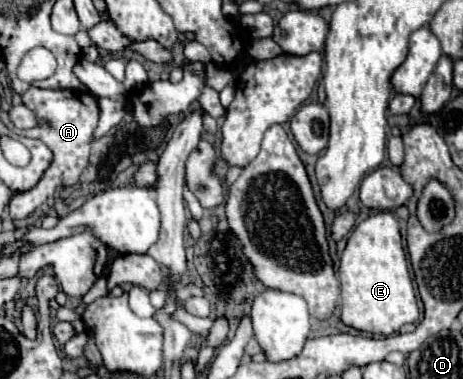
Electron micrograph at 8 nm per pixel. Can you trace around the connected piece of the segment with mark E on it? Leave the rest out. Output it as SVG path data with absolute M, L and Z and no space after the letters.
M392 211L372 214L355 227L341 255L339 281L343 297L341 321L349 327L365 333L391 335L405 323L415 323L419 319L419 305L401 243L401 231Z

